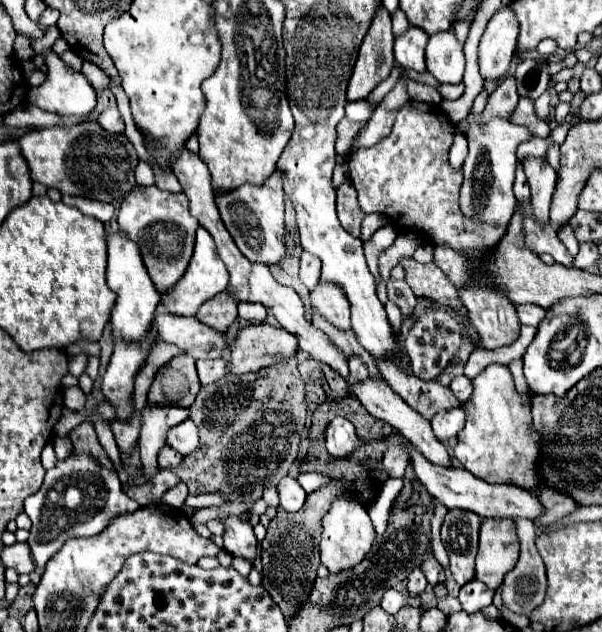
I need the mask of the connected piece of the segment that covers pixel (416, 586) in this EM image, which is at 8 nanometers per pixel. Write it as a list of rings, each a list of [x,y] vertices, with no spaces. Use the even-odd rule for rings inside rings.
[[[415,569],[411,575],[409,575],[409,579],[407,579],[407,593],[409,593],[409,597],[417,597],[417,595],[421,595],[427,586],[427,579],[425,579],[425,575],[419,571],[419,569]]]

